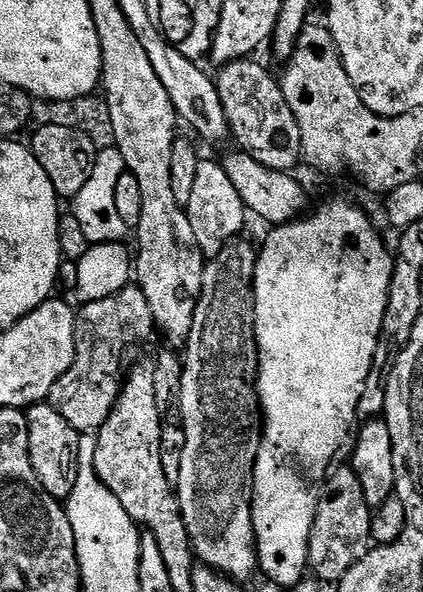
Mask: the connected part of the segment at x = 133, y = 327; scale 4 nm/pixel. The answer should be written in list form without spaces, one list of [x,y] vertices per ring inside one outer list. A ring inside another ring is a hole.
[[[139,287],[123,289],[106,299],[86,301],[79,307],[81,309],[75,310],[76,357],[66,375],[54,383],[50,404],[77,433],[88,435],[104,426],[120,398],[124,378],[122,361],[126,351],[146,342],[152,333],[155,334],[156,328],[150,303]]]

